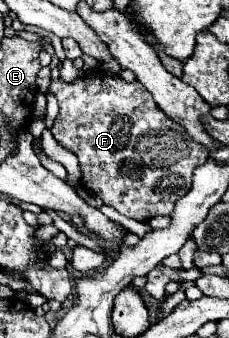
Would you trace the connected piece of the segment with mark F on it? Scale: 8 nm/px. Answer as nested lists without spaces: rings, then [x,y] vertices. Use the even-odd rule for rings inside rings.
[[[92,73],[78,77],[72,83],[58,79],[50,85],[50,91],[56,95],[60,105],[60,113],[52,125],[52,135],[64,149],[78,157],[82,185],[98,195],[104,205],[110,205],[118,213],[136,221],[146,221],[156,215],[172,215],[176,201],[188,193],[188,187],[192,187],[192,171],[208,159],[204,147],[194,139],[188,139],[186,131],[168,119],[154,101],[150,101],[148,91],[144,91],[138,81],[128,83],[120,75]]]

